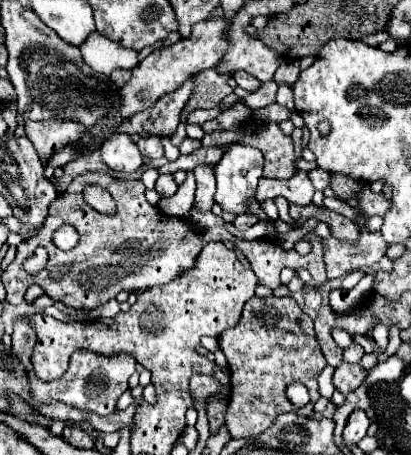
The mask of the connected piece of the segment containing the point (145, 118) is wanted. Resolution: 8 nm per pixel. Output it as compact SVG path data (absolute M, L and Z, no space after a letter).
M190 75L190 79L186 79L182 83L182 87L178 87L176 91L166 93L164 97L160 97L154 107L136 113L130 119L124 119L116 127L116 131L128 133L128 135L142 133L142 131L146 131L150 135L164 133L164 135L170 137L176 131L176 125L180 123L180 115L182 115L188 99L192 95L194 79L196 79L196 75Z

